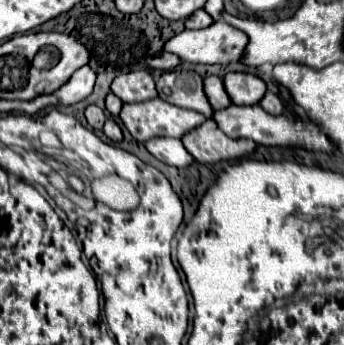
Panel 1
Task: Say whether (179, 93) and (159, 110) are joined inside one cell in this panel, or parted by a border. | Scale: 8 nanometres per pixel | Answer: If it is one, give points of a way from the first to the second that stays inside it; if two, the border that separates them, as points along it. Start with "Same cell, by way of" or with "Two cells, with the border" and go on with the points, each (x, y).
Two cells, with the border (158, 97), (174, 104), (174, 106), (200, 112), (207, 119)

